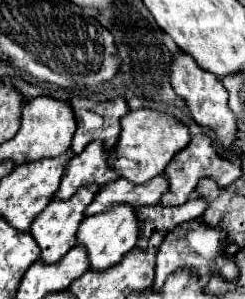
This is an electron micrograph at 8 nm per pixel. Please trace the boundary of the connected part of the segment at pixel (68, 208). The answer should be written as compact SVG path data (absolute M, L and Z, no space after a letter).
M85 185L81 187L79 191L75 191L75 195L67 201L63 199L53 199L47 209L43 213L39 213L39 217L35 217L35 221L31 223L31 229L29 233L35 237L35 241L39 243L39 247L43 249L41 251L41 259L45 263L55 263L59 261L71 247L77 245L75 241L75 233L79 229L79 223L83 221L83 209L87 209L87 205L91 205L95 193L97 193L97 185Z

